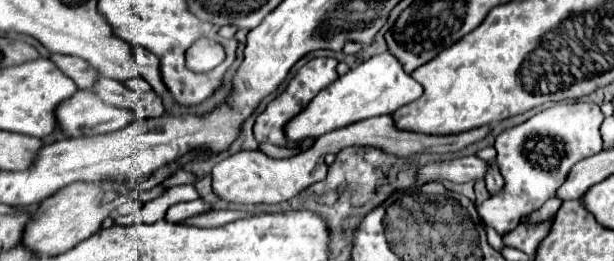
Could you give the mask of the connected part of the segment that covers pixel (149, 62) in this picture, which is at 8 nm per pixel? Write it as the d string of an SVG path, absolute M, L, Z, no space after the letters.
M135 47L133 53L135 53L139 75L151 85L151 89L157 95L163 95L167 89L165 89L165 85L161 81L161 75L159 75L159 59L153 53L149 53L147 49L141 49L141 47Z

